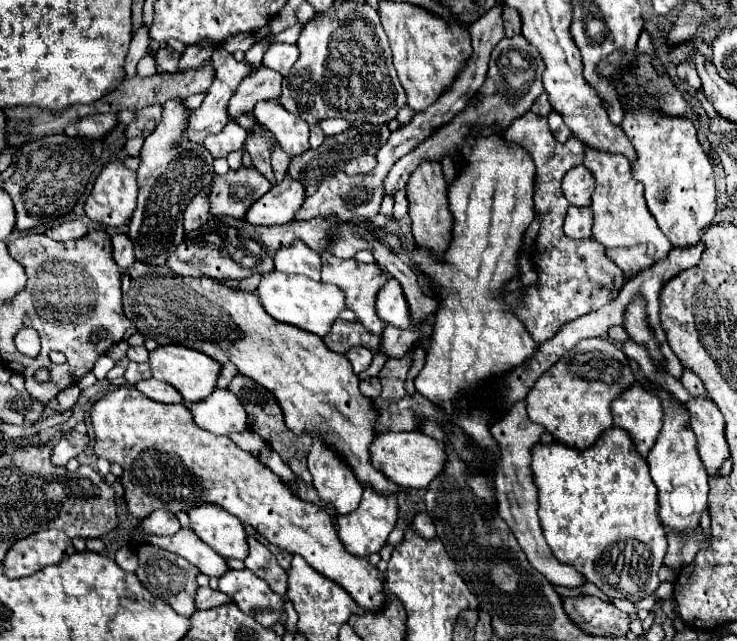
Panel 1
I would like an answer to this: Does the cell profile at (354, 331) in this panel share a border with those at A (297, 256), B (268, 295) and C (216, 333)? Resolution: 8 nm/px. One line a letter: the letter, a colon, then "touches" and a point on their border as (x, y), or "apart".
A: apart
B: touches (331, 327)
C: touches (330, 348)

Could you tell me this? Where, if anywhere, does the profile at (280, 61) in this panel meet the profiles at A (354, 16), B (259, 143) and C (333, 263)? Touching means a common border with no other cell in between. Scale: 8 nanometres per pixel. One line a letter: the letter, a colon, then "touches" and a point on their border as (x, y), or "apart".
A: touches (295, 61)
B: apart
C: apart

